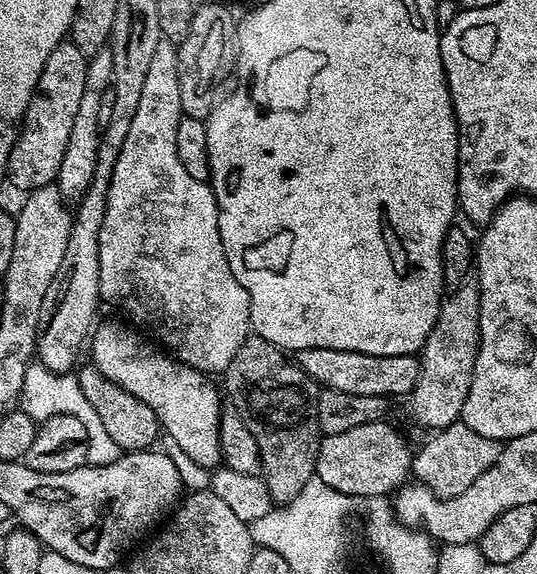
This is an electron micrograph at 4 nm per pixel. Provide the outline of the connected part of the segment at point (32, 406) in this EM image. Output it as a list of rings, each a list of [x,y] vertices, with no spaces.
[[[33,363],[26,369],[18,404],[20,412],[29,415],[36,423],[42,423],[55,414],[69,414],[81,420],[85,426],[86,437],[90,441],[87,446],[88,464],[98,465],[100,462],[111,464],[121,455],[121,450],[106,434],[105,427],[102,426],[101,419],[97,416],[97,411],[90,406],[89,401],[82,394],[79,378],[76,374],[53,373],[41,364]]]

